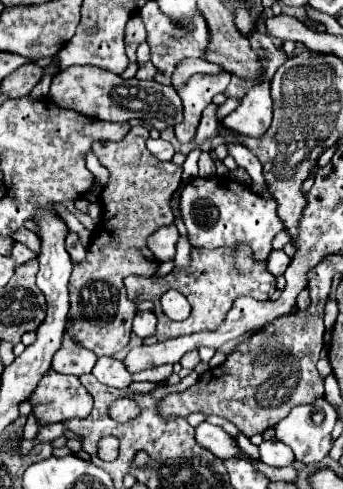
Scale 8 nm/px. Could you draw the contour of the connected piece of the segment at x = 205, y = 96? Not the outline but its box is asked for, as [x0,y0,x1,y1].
[175,71,231,143]

